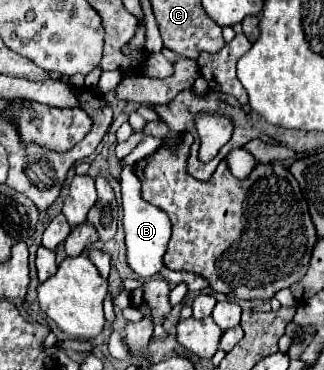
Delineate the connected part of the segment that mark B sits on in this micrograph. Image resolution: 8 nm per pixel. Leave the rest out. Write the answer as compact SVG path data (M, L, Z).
M123 166L121 172L121 194L123 194L123 226L125 226L125 246L127 246L127 266L139 276L149 278L163 268L163 254L171 236L171 224L161 208L147 204L141 198L141 182L133 172L133 166Z

